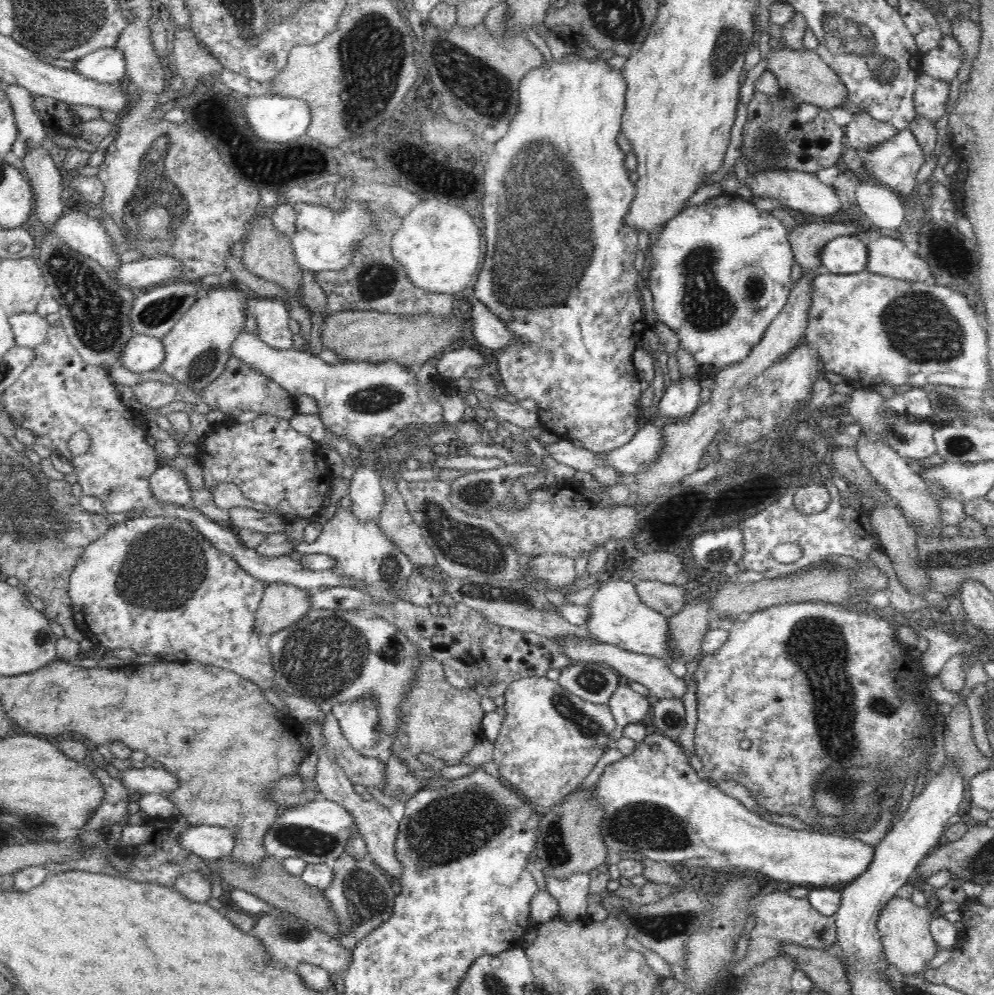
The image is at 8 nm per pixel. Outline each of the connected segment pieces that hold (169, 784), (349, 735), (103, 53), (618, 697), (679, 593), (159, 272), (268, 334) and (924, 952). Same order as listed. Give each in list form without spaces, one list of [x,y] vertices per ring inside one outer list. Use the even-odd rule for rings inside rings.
[[[151,766],[138,769],[126,767],[118,769],[120,782],[128,789],[139,792],[144,798],[146,794],[166,794],[173,791],[178,784],[177,778],[163,768]]]
[[[362,696],[358,700],[354,700],[354,702],[336,704],[334,708],[331,708],[331,713],[338,720],[342,732],[352,745],[352,748],[356,749],[358,753],[366,757],[378,758],[378,756],[388,753],[393,746],[393,738],[391,735],[382,734],[379,731],[377,702],[375,702],[373,696]]]
[[[107,47],[96,50],[76,61],[76,72],[96,82],[124,81],[126,61],[122,51]]]
[[[621,681],[614,696],[610,698],[609,707],[617,722],[610,737],[614,742],[623,736],[624,726],[638,722],[648,722],[652,712],[652,700],[632,690],[629,683]]]
[[[637,579],[634,583],[641,601],[652,610],[665,615],[666,618],[678,614],[684,608],[683,587],[657,580]]]
[[[154,256],[120,265],[113,277],[118,284],[142,292],[147,287],[159,286],[178,276],[181,268],[181,262],[173,256]]]
[[[257,297],[252,302],[258,336],[270,348],[288,350],[294,348],[294,335],[288,327],[290,303],[273,297]]]
[[[894,898],[882,908],[878,916],[878,932],[880,933],[883,952],[887,961],[898,968],[902,974],[921,975],[926,965],[932,962],[940,949],[930,932],[931,915],[928,908],[916,906],[911,899]]]

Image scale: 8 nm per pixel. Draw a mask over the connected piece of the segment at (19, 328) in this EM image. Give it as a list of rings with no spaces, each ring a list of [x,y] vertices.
[[[37,312],[12,314],[8,317],[18,346],[34,348],[46,340],[52,325]]]

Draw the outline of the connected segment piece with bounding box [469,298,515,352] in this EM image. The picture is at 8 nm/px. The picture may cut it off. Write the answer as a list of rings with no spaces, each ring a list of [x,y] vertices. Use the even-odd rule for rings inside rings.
[[[472,298],[469,302],[472,304],[470,322],[472,322],[473,334],[482,346],[499,352],[515,341],[513,332],[506,323],[484,306],[478,298]]]

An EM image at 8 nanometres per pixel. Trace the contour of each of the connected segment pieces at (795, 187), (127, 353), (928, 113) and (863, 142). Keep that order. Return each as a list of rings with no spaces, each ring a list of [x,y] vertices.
[[[764,170],[756,172],[754,176],[746,179],[747,187],[757,199],[770,199],[777,205],[784,205],[802,214],[812,216],[836,216],[843,205],[840,203],[833,186],[822,183],[816,173],[802,172],[800,170]]]
[[[135,334],[123,346],[119,364],[130,372],[140,374],[156,370],[165,357],[165,348],[161,338]]]
[[[926,74],[918,77],[914,93],[915,114],[933,120],[936,124],[944,114],[950,98],[950,84]]]
[[[863,111],[852,117],[852,121],[844,127],[844,131],[848,136],[850,146],[863,152],[893,137],[900,130],[891,124],[872,118],[866,111]]]

